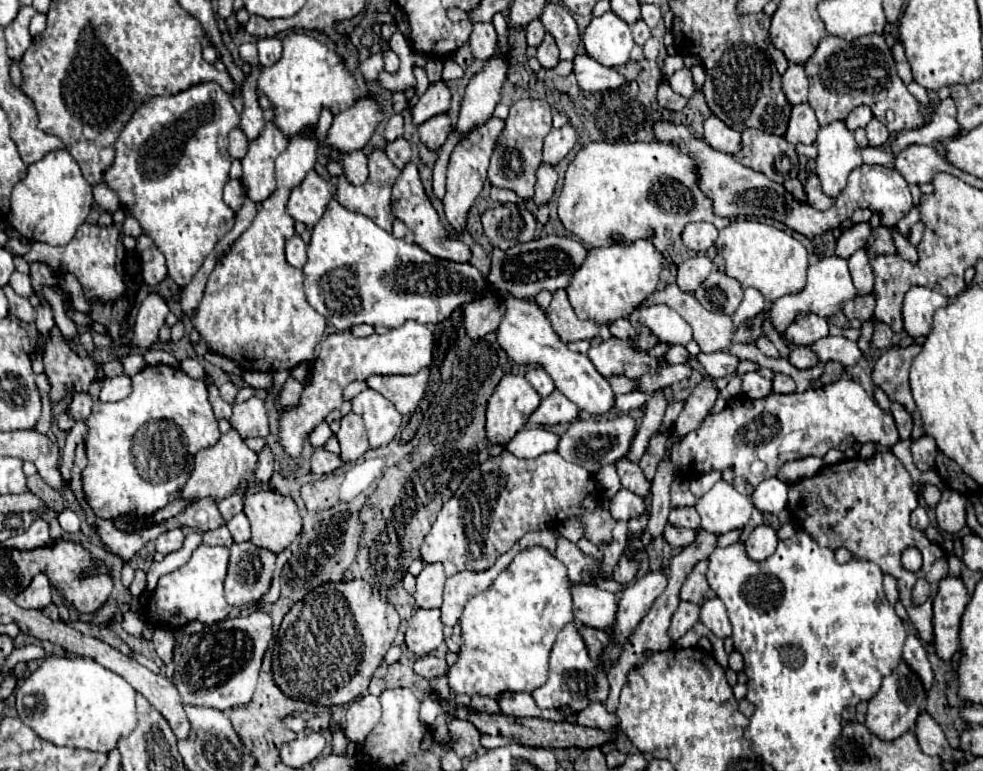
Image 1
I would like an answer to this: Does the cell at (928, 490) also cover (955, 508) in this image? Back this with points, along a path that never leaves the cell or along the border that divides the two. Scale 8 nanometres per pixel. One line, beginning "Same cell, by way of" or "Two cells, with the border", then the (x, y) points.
Two cells, with the border (932, 512), (934, 508), (936, 508), (937, 503), (941, 500), (942, 490)

